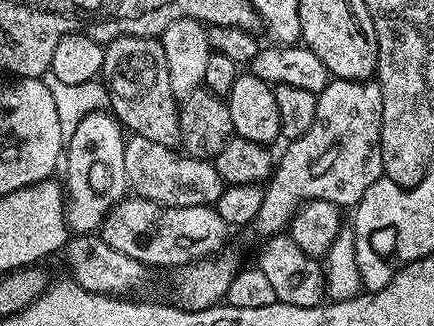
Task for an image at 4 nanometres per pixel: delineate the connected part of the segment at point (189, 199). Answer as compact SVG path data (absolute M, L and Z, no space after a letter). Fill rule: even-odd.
M134 135L126 138L123 150L125 175L134 196L169 207L214 206L215 200L224 191L225 183L221 175L217 175L215 166L210 160L188 157L175 149L165 148L161 143L152 143L150 139Z

